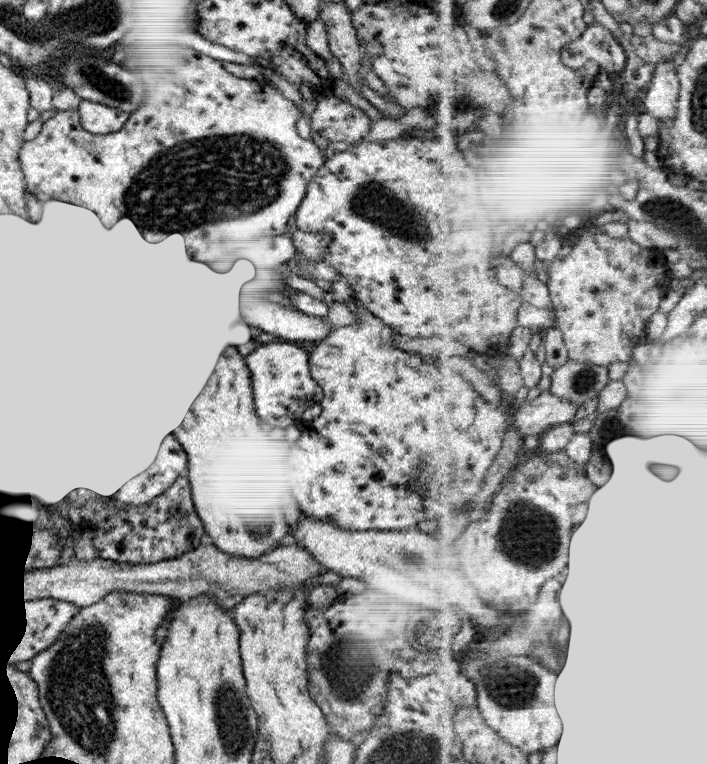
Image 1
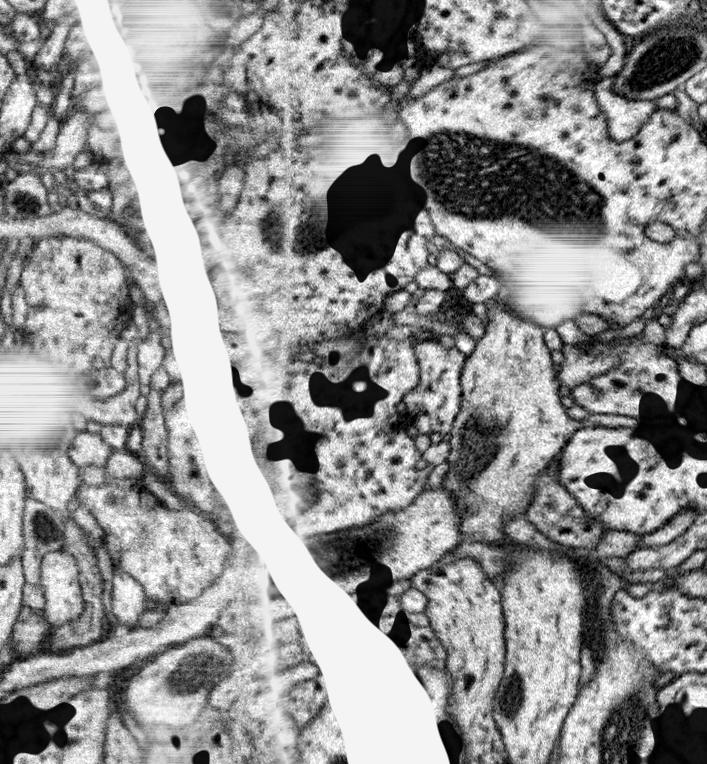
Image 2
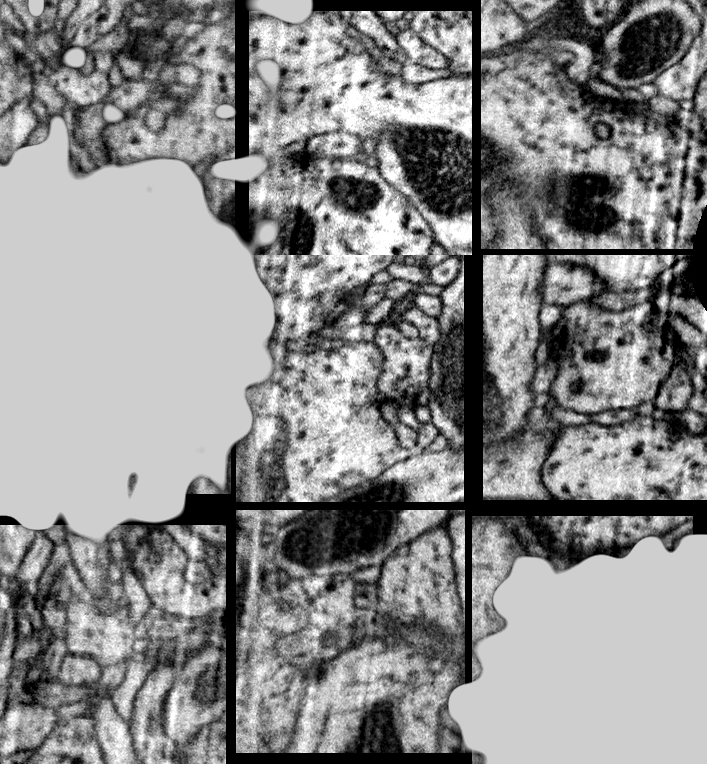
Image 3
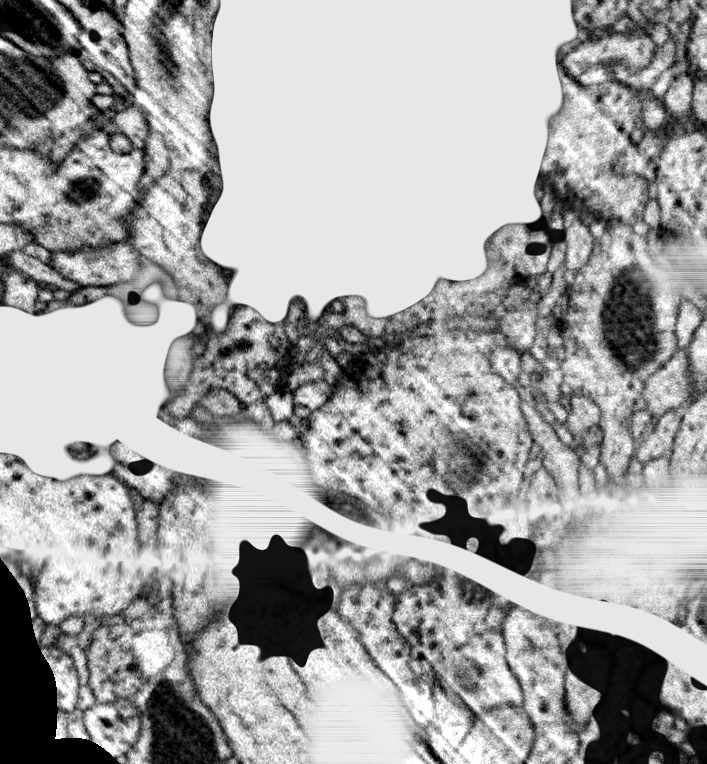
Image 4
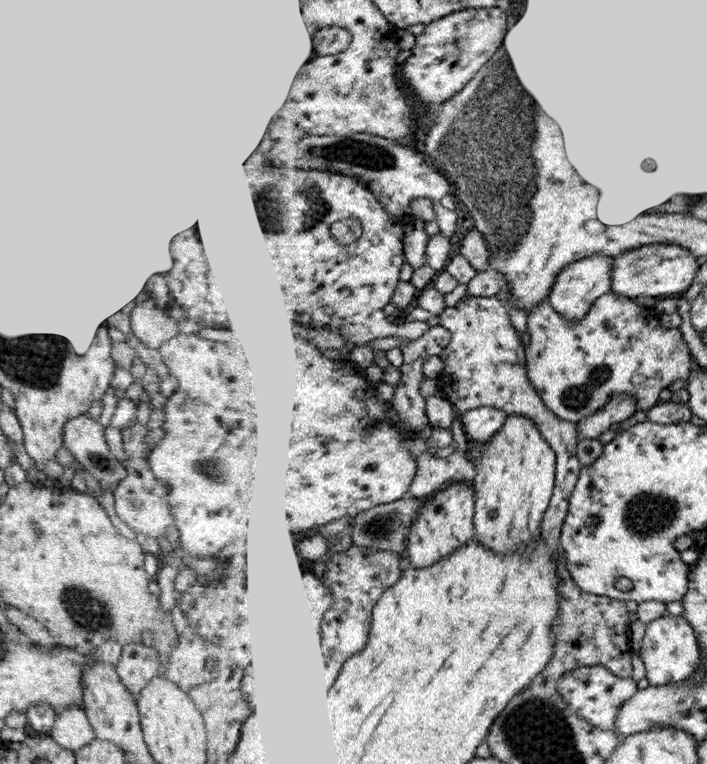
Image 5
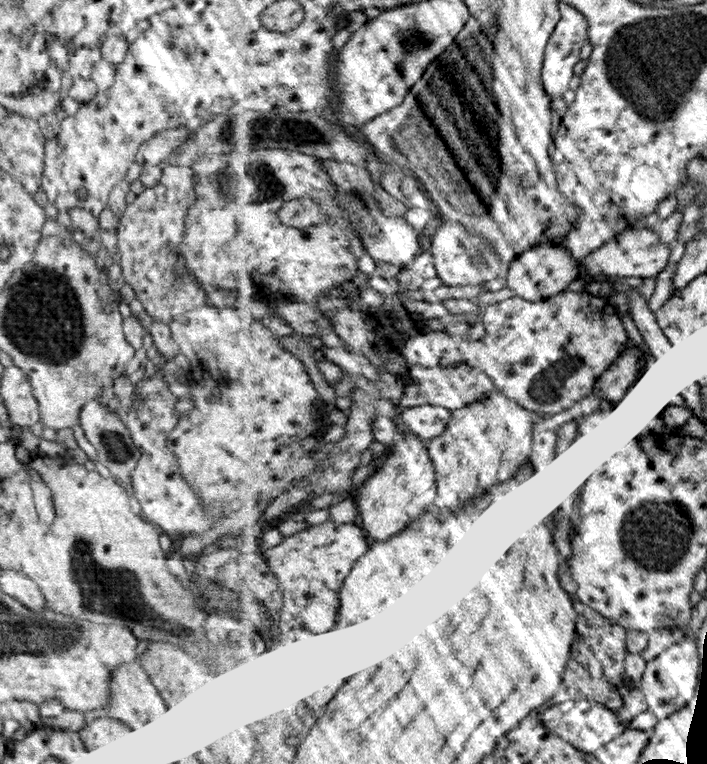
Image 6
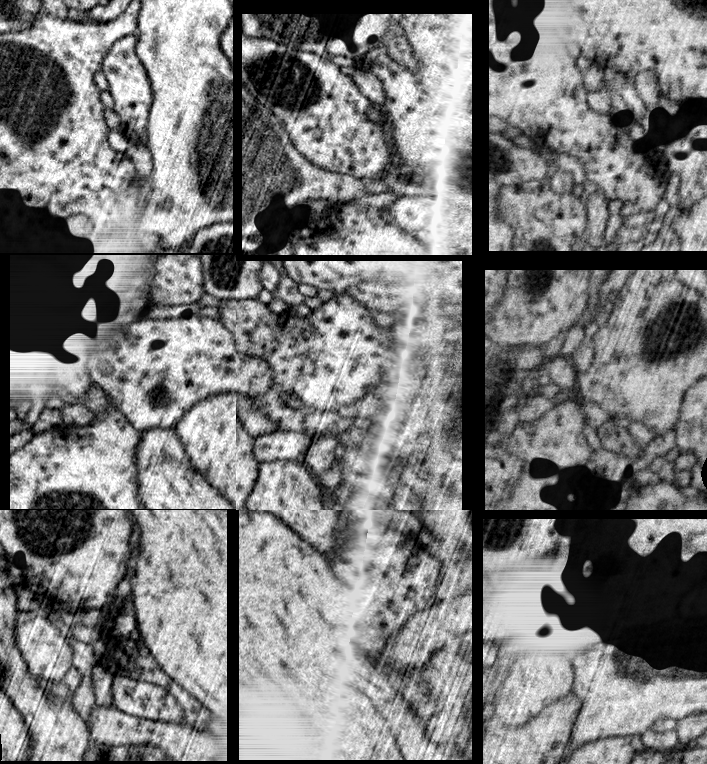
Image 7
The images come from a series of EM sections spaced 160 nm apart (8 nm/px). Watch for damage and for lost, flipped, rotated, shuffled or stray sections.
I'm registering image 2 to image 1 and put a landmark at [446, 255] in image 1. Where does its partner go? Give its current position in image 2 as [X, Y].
[286, 256]

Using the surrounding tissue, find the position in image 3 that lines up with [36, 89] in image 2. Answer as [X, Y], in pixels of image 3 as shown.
[50, 89]

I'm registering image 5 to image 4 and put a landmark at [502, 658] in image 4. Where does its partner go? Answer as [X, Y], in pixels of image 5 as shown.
[176, 649]

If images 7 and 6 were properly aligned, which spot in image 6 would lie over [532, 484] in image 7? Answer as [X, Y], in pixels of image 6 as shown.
[176, 459]

